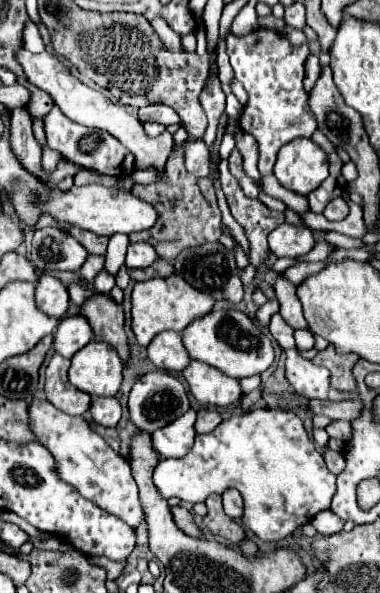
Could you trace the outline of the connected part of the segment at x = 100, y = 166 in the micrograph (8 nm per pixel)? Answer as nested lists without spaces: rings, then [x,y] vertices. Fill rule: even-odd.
[[[53,106],[53,110],[45,116],[45,134],[47,134],[47,146],[57,150],[63,158],[71,160],[77,166],[83,166],[87,170],[95,170],[101,174],[109,174],[109,176],[123,176],[127,174],[123,168],[123,160],[127,154],[127,148],[123,144],[119,144],[117,138],[113,138],[109,132],[105,130],[97,130],[97,128],[87,128],[81,124],[71,122],[61,110],[59,106]]]

